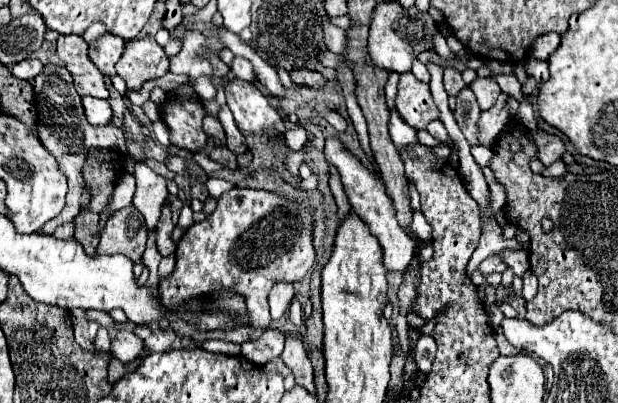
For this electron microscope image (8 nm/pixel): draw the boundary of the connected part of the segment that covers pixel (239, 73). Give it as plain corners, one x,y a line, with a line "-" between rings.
236,57
234,63
232,63
232,73
238,77
238,79
244,79
244,81
256,81
256,75
254,75
254,69
252,65
242,59
242,57

